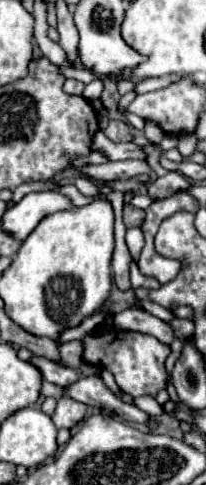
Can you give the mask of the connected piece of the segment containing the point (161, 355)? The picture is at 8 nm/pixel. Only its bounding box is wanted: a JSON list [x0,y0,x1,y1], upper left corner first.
[83,331,171,397]

